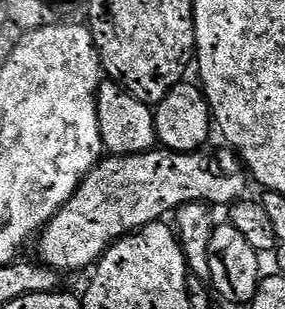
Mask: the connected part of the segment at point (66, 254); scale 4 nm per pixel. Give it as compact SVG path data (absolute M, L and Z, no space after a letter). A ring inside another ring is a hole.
M231 149L221 150L219 158L206 157L205 154L203 151L152 151L139 153L136 157L111 155L100 160L80 183L77 192L59 208L59 214L42 230L38 238L42 264L60 271L90 270L119 238L144 225L156 224L166 218L163 217L166 213L174 214L182 205L234 205L247 189L247 177L238 155Z

